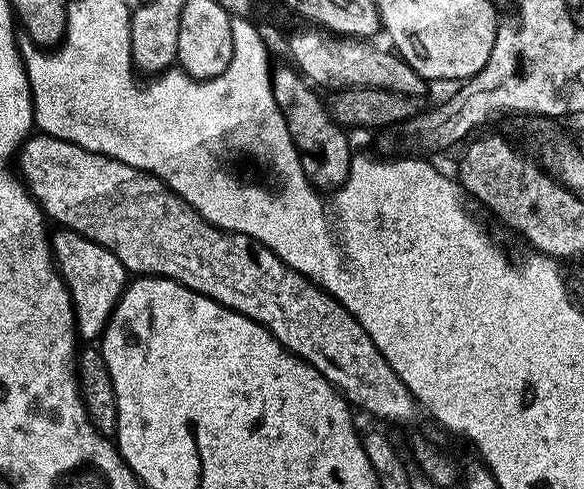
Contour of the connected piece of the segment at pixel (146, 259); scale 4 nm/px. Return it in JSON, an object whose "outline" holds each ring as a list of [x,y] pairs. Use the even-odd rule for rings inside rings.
{"outline":[[[42,133],[32,134],[23,142],[17,156],[17,171],[23,186],[52,224],[59,223],[55,225],[97,241],[114,253],[128,272],[139,277],[172,279],[257,321],[282,347],[320,371],[352,408],[360,407],[387,423],[407,423],[414,417],[417,404],[411,391],[397,377],[389,361],[385,361],[377,345],[373,345],[369,333],[332,295],[285,265],[261,241],[236,231],[223,231],[202,219],[151,172]]]}

